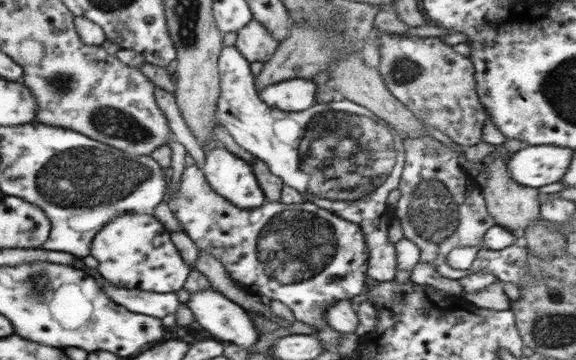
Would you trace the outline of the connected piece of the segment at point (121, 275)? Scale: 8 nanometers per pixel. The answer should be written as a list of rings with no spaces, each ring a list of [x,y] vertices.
[[[124,212],[110,220],[93,237],[89,254],[98,260],[98,273],[111,284],[131,290],[138,288],[143,292],[174,293],[183,288],[192,268],[180,256],[178,247],[170,240],[171,236],[170,231],[154,215]]]

